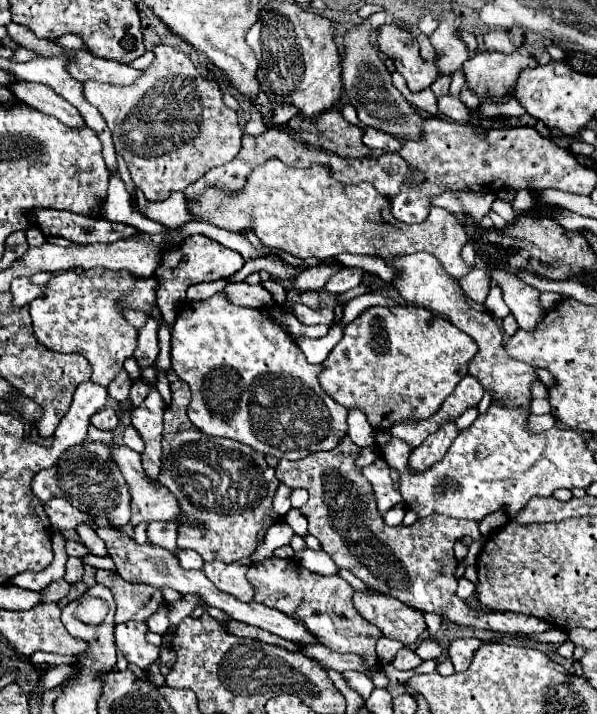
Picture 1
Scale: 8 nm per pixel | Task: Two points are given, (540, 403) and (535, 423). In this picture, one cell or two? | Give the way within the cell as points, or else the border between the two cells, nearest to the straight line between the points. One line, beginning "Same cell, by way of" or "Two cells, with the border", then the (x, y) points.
Two cells, with the border (529, 412), (538, 415), (551, 414)

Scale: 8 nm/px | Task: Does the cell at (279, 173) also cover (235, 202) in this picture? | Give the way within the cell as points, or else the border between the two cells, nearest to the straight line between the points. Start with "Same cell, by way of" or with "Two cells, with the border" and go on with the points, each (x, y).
Same cell, by way of (261, 194)

